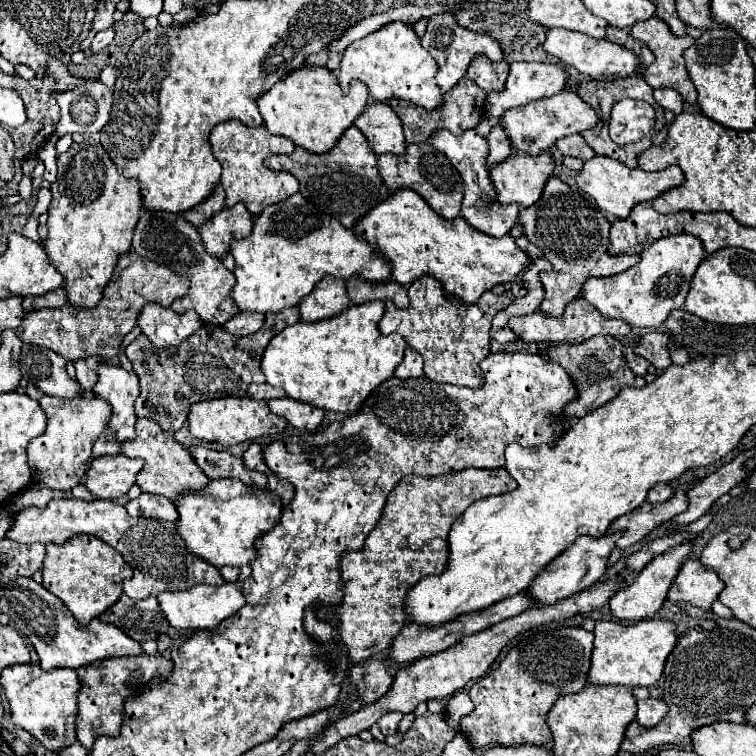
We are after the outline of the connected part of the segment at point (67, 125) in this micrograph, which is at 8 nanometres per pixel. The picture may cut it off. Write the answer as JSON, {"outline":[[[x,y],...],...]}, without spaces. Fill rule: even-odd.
{"outline":[[[83,79],[83,87],[73,87],[71,91],[53,91],[59,107],[61,119],[55,127],[55,133],[99,133],[109,117],[113,107],[113,91],[101,79]]]}

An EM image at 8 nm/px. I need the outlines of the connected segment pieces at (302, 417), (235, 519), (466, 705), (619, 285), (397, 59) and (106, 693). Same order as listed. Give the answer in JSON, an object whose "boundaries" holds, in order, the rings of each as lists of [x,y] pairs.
{"boundaries":[[[[289,397],[271,399],[271,401],[267,401],[267,405],[275,415],[285,417],[293,427],[309,429],[309,431],[313,431],[321,425],[323,413],[325,413],[325,411],[321,411],[309,403],[301,403],[301,401],[289,399]]],[[[237,479],[211,481],[203,493],[191,491],[173,501],[179,519],[177,531],[187,543],[187,549],[215,567],[249,565],[255,561],[255,541],[271,531],[281,517],[281,501],[271,493],[255,487],[243,487]]],[[[457,691],[455,695],[449,697],[447,707],[445,707],[445,721],[459,731],[459,719],[465,717],[467,713],[473,711],[473,701],[469,699],[469,695],[465,691]]],[[[685,233],[663,237],[643,249],[641,261],[635,267],[611,277],[587,279],[581,297],[585,297],[607,319],[621,319],[631,327],[659,327],[671,309],[683,307],[691,287],[691,277],[703,257],[705,251],[697,237]]],[[[393,21],[375,33],[353,41],[345,49],[339,65],[339,85],[343,91],[347,91],[349,83],[359,79],[369,87],[371,97],[377,101],[389,101],[397,97],[419,103],[425,109],[437,109],[443,101],[443,91],[435,83],[435,73],[437,63],[421,47],[421,37],[413,31],[413,27],[403,21]]],[[[161,653],[135,655],[127,659],[103,659],[103,663],[91,663],[91,667],[79,667],[79,711],[77,711],[77,741],[91,749],[97,735],[119,735],[123,721],[123,703],[129,695],[139,693],[153,677],[169,675],[173,663]]]]}

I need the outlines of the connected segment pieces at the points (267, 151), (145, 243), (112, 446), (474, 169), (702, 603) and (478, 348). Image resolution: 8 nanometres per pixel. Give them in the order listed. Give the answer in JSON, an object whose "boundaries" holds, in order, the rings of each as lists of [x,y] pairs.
{"boundaries":[[[[237,119],[223,121],[215,125],[211,131],[211,147],[223,167],[221,185],[225,189],[227,207],[233,207],[235,203],[241,201],[245,203],[251,215],[259,215],[267,205],[279,203],[299,191],[299,183],[289,171],[271,171],[263,165],[267,155],[291,153],[295,149],[295,143],[291,139],[285,139],[283,135],[269,135],[265,125],[247,127],[245,123],[239,123]]],[[[147,213],[147,215],[149,217],[141,217],[135,227],[133,251],[145,259],[169,267],[171,271],[173,269],[179,271],[191,283],[189,295],[177,299],[171,305],[171,309],[177,313],[193,309],[205,323],[217,323],[217,325],[223,325],[227,319],[239,313],[229,297],[231,289],[235,287],[235,275],[229,269],[225,269],[217,257],[205,253],[199,231],[191,223],[187,223],[185,217],[177,217],[171,213]]],[[[99,357],[99,381],[93,387],[93,393],[97,397],[103,397],[105,401],[109,401],[113,407],[113,415],[111,415],[109,425],[105,427],[105,431],[99,435],[99,439],[93,445],[93,459],[101,457],[101,455],[117,455],[117,453],[121,453],[121,443],[135,437],[137,415],[135,415],[133,403],[139,395],[139,377],[135,375],[135,371],[121,369],[119,365],[113,365],[107,359]]],[[[439,129],[435,131],[435,135],[429,139],[429,143],[447,155],[447,159],[453,163],[453,167],[461,173],[463,183],[465,183],[465,197],[463,197],[463,207],[461,207],[461,215],[467,223],[471,223],[471,227],[475,227],[481,233],[487,233],[491,237],[503,237],[509,233],[509,229],[517,223],[519,217],[519,205],[505,205],[505,213],[501,213],[501,205],[497,203],[497,195],[495,189],[491,185],[489,179],[489,171],[487,171],[487,139],[477,135],[477,131],[463,131],[463,135],[453,135],[447,129]]],[[[685,561],[681,565],[681,571],[677,579],[673,581],[673,587],[669,589],[667,599],[673,605],[687,603],[699,609],[709,611],[711,603],[717,599],[717,595],[723,591],[723,581],[717,577],[717,573],[707,571],[699,561]]],[[[425,275],[417,281],[413,281],[407,289],[409,293],[409,307],[407,309],[399,309],[395,307],[391,301],[385,301],[385,315],[383,319],[379,321],[379,331],[383,335],[389,335],[389,333],[399,333],[407,345],[411,349],[415,349],[425,365],[423,365],[423,371],[425,375],[435,381],[435,383],[451,383],[451,385],[461,385],[461,387],[471,387],[471,389],[477,389],[481,387],[481,381],[483,381],[483,373],[479,369],[479,361],[489,355],[489,329],[491,329],[491,319],[497,311],[501,311],[503,307],[507,307],[509,303],[505,305],[497,305],[497,297],[491,295],[491,299],[487,301],[477,301],[473,305],[467,305],[465,301],[453,297],[453,295],[447,295],[441,281],[437,281],[433,275]]]]}

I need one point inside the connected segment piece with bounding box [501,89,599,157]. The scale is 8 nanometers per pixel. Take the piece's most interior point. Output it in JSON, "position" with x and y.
{"position":[533,128]}

